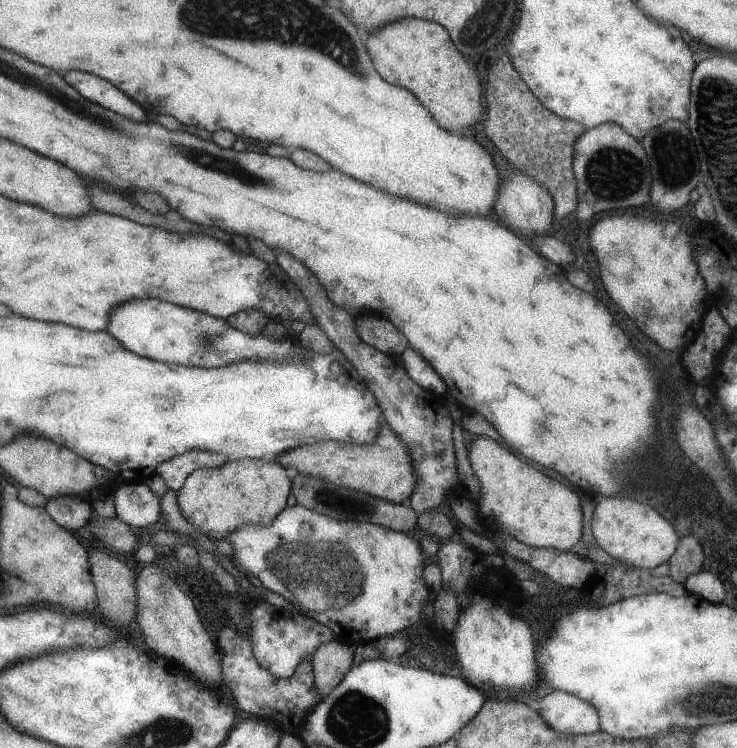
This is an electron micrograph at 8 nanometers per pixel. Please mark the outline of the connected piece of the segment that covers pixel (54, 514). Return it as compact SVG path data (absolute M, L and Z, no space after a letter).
M75 495L48 498L44 507L59 526L71 532L87 525L93 516L90 503Z

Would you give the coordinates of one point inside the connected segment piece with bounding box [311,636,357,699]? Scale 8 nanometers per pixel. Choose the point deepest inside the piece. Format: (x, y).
(330, 662)

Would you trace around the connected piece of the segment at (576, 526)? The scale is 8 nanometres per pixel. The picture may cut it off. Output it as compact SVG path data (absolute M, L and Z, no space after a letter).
M485 435L473 438L468 459L479 488L477 500L472 506L475 518L481 525L492 531L497 530L503 536L514 536L519 542L532 547L551 547L560 551L567 551L582 538L581 504L577 492L569 488L569 484L545 476Z

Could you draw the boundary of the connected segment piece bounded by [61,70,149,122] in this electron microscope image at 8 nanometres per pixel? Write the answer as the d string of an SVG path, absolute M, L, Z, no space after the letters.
M69 70L61 75L83 98L90 99L91 102L99 104L107 110L123 115L123 118L130 119L131 122L147 122L149 120L135 102L131 102L123 92L119 92L107 80L101 80L93 74L75 72L75 70Z

